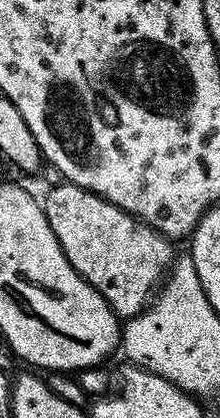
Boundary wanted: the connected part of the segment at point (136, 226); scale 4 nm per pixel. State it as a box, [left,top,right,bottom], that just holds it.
[43,181,174,320]

